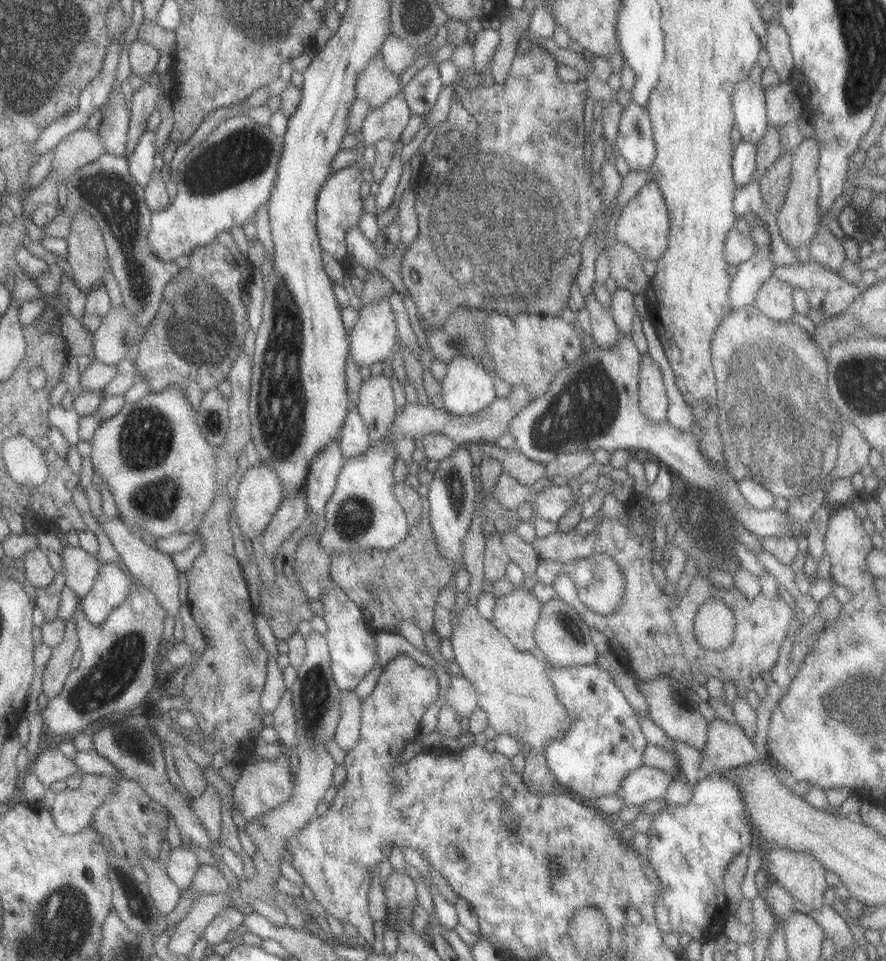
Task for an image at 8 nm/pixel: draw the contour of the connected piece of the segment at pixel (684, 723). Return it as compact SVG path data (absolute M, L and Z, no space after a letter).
M657 676L648 681L637 681L646 702L646 717L655 723L668 738L668 742L683 742L701 750L706 739L708 722L700 714L689 714L671 698L673 688L667 679Z

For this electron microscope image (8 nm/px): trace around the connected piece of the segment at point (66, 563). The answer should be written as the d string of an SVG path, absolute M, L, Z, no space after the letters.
M65 542L61 545L60 566L65 573L64 586L71 589L78 597L85 596L97 576L100 562L80 547L71 547Z

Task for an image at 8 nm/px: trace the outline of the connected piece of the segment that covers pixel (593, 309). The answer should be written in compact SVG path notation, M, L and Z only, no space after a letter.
M592 292L583 297L584 307L589 315L590 339L600 349L609 348L619 338L619 332L614 325L614 320L609 310L596 301Z

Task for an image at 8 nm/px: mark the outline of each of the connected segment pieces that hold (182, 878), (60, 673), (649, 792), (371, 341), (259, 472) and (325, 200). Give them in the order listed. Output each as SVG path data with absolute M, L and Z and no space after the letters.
M178 846L170 848L167 860L164 863L160 862L160 865L163 865L167 878L181 892L181 890L189 888L191 878L197 871L199 863L188 848Z
M72 616L64 621L64 635L62 639L50 648L50 657L43 670L41 694L48 701L57 696L62 689L67 675L71 672L71 656L78 648L77 635L75 634L75 624Z
M637 767L623 777L614 794L621 799L623 807L641 806L649 800L662 798L673 779L657 768Z
M387 296L360 306L355 325L348 330L348 353L355 366L390 360L397 342Z
M260 463L255 468L251 466L244 470L243 476L241 476L241 480L236 486L234 504L235 524L237 524L241 535L249 541L255 539L255 537L260 537L281 501L279 479L271 470L271 467L265 465L265 463Z
M354 164L336 170L327 176L323 186L319 188L316 196L316 235L320 249L345 266L344 258L347 256L344 232L351 227L357 226L361 214L362 202L359 199L359 190L362 182L360 171Z

